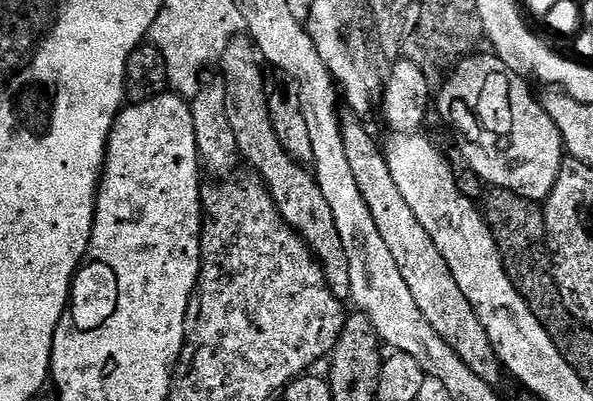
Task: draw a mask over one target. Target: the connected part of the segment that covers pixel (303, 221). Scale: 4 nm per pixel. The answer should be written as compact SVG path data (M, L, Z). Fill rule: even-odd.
M243 35L228 43L220 62L220 80L226 86L224 103L228 106L228 123L232 123L232 131L236 131L241 160L245 164L247 161L254 168L251 170L262 178L282 218L301 235L318 258L331 291L339 299L349 298L352 275L348 271L348 255L340 241L340 231L336 231L336 219L332 219L332 207L328 207L328 199L324 199L324 191L320 191L315 174L307 166L293 161L288 151L280 147L280 139L276 139L276 131L272 131L272 119L268 115L270 93L266 89L266 77L257 60L254 42Z

